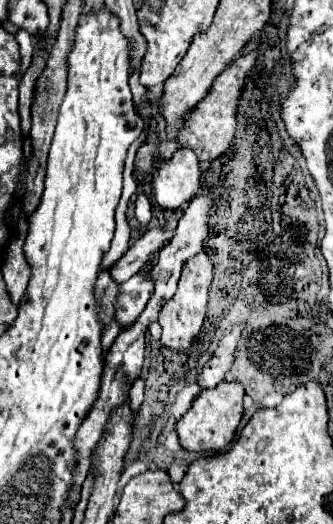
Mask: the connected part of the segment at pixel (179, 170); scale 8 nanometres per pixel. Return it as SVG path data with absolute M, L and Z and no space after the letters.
M176 150L152 176L154 200L164 210L178 210L188 204L200 188L200 166L192 150Z

